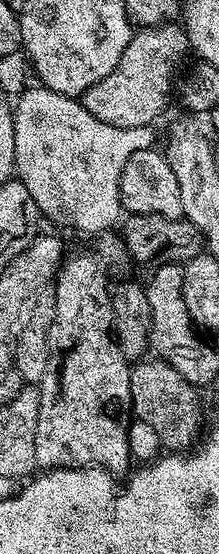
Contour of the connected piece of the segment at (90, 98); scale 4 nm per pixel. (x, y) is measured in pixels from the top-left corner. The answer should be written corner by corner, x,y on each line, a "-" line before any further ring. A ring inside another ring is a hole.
167,22
138,31
131,35
128,47
113,72
86,90
80,98
82,106
88,108
92,116
113,127
153,125
153,121
167,108
173,88
175,91
178,68
183,69
187,56
190,56
190,41
179,23

